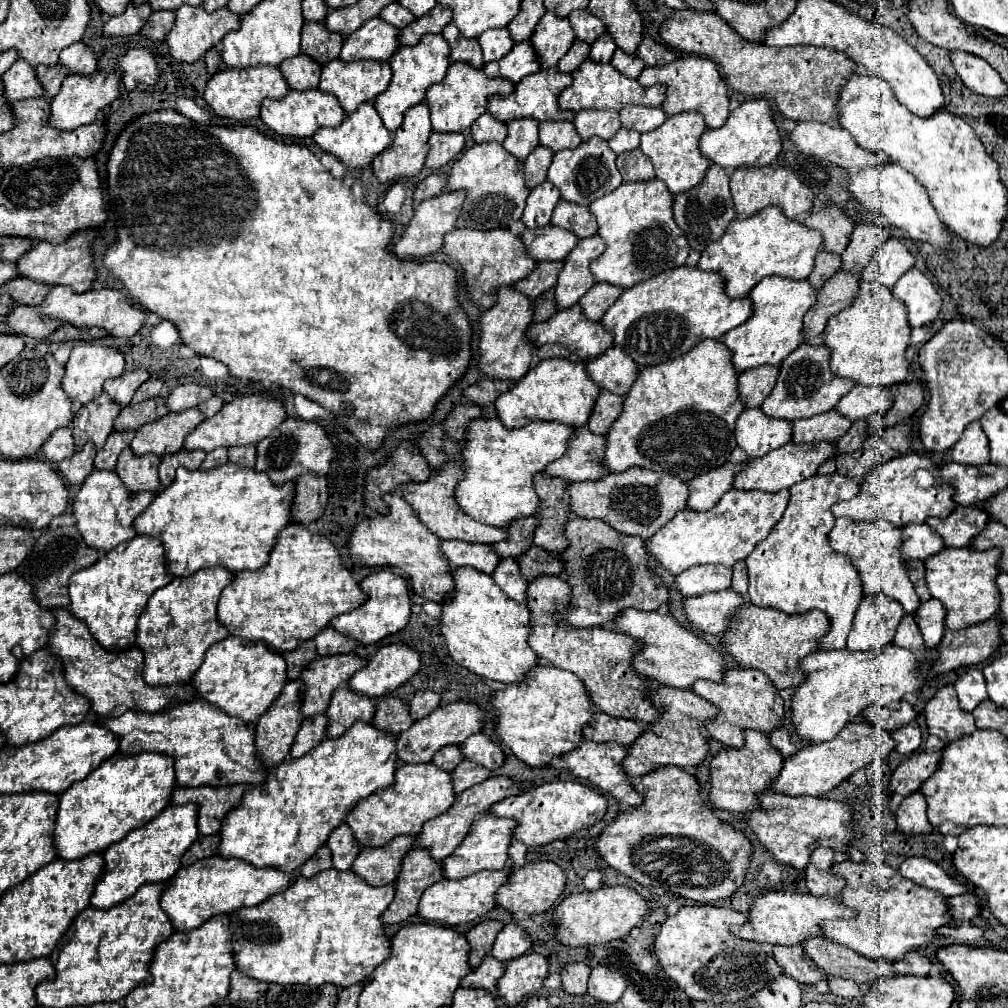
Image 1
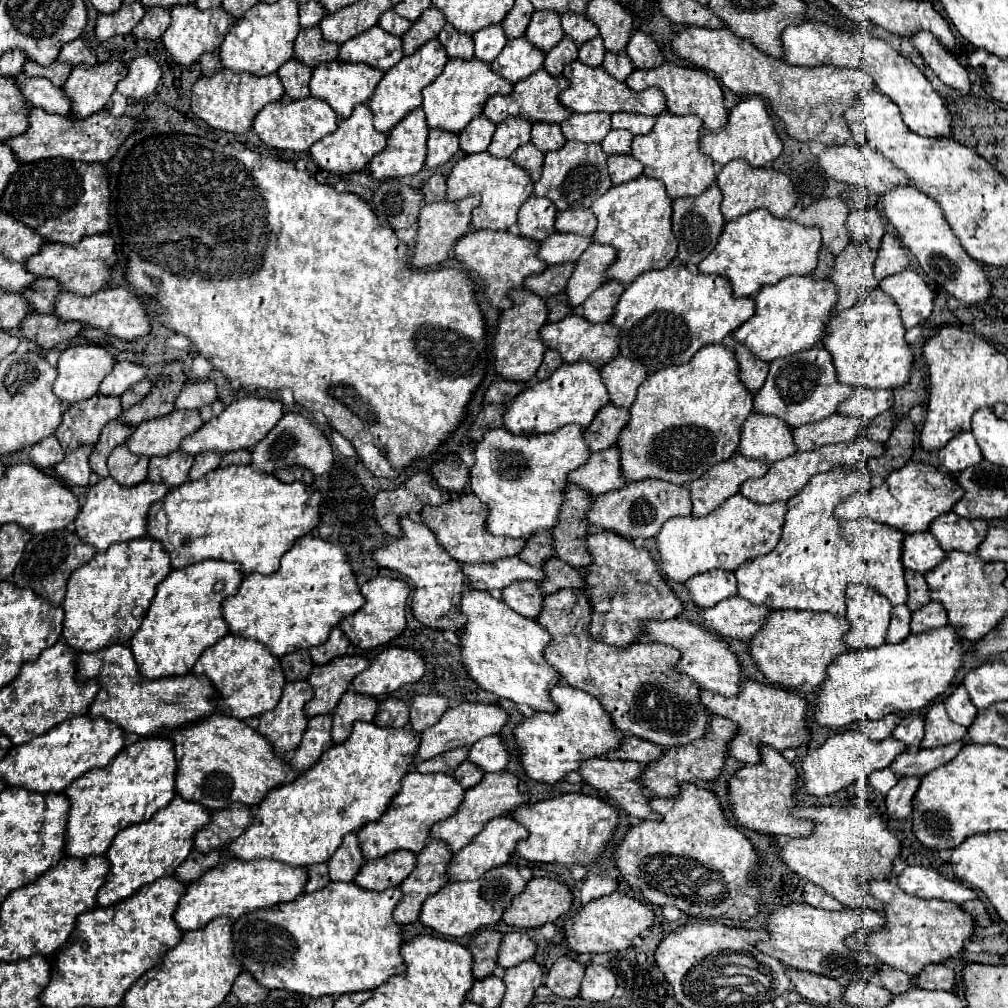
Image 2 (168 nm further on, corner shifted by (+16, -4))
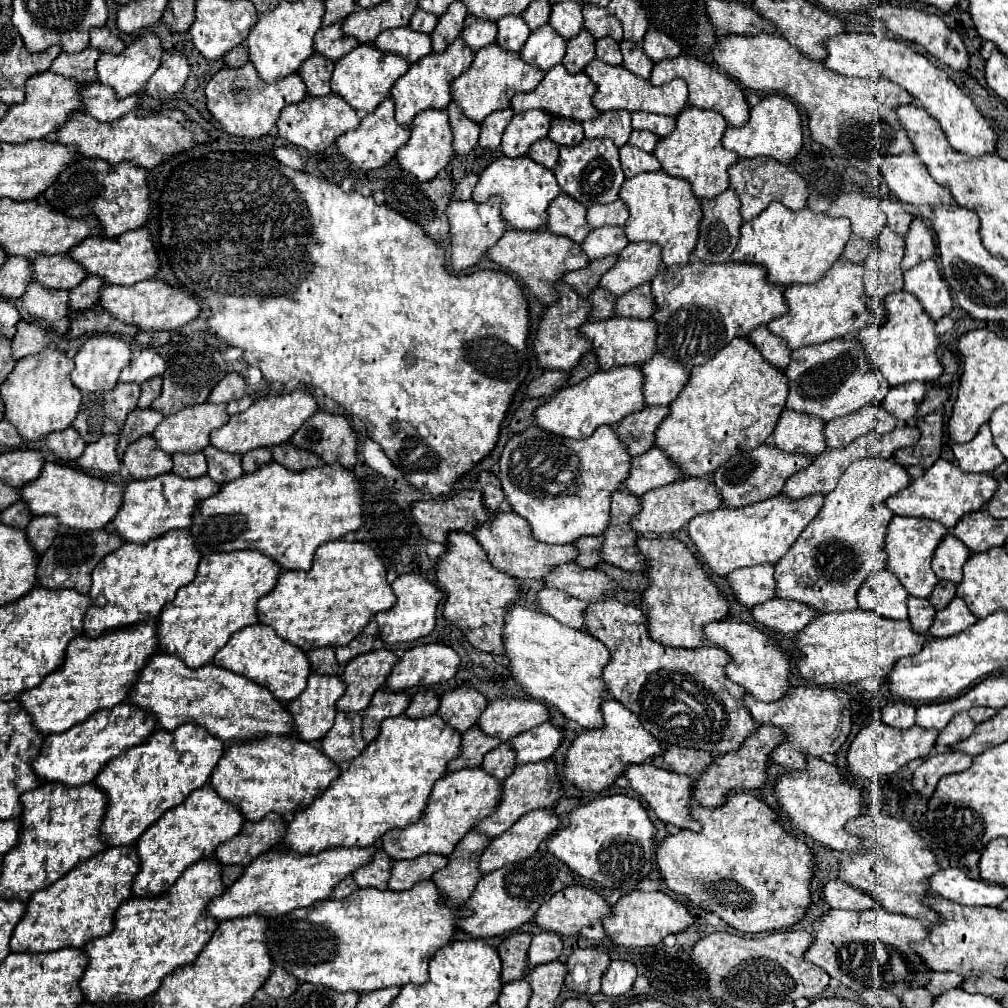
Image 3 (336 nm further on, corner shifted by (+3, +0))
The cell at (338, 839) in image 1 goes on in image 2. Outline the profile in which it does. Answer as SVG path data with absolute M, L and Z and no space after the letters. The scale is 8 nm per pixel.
M356 833L346 835L340 849L336 849L332 859L326 861L332 881L352 881L358 869L362 867L362 863L364 863L364 855L358 847Z

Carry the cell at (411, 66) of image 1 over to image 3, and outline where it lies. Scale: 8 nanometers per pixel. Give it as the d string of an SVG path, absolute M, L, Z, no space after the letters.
M459 37L443 53L431 53L409 67L409 71L391 87L391 99L395 101L395 121L409 127L413 117L425 109L447 109L451 103L451 81L457 79L473 63L473 49L469 49Z

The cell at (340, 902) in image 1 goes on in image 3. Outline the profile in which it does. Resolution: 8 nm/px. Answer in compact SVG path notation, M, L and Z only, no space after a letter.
M421 881L411 891L379 891L379 889L357 889L347 899L327 899L309 909L295 909L287 915L269 919L267 945L273 961L295 975L299 981L313 985L327 985L341 993L345 991L375 991L391 985L425 983L429 981L429 959L433 953L455 941L457 921L469 917L471 909L465 905L449 907L443 901L437 885L433 881Z

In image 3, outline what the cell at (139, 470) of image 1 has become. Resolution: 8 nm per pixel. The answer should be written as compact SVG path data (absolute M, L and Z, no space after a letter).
M145 435L131 443L123 453L123 463L135 479L151 479L173 469L171 455L159 449L153 435Z

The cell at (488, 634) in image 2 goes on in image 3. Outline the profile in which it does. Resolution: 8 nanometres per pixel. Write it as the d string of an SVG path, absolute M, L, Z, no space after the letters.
M515 605L507 613L503 639L505 639L507 657L511 661L509 671L511 671L513 679L527 691L527 695L531 699L557 707L567 719L573 719L583 729L601 729L605 725L601 705L605 701L603 693L607 693L607 687L603 683L603 667L609 663L609 649L599 639L591 637L589 633L565 627L551 615L541 613L541 611L535 613L523 605Z

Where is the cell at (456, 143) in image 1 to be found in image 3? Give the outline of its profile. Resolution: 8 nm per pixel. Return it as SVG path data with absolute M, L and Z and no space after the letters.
M451 103L447 107L449 111L449 119L451 119L451 127L453 127L453 149L455 155L465 155L469 153L477 141L479 141L479 123L471 121L469 117L465 117L461 113L461 107L457 103Z

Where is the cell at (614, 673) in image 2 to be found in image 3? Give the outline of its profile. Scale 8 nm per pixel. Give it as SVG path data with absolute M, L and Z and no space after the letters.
M605 599L591 603L585 611L585 621L589 633L603 641L611 651L611 661L603 669L605 685L609 685L609 693L615 701L629 707L641 721L641 725L653 733L663 745L677 747L693 747L709 753L729 753L741 749L741 741L757 729L751 713L743 705L745 689L733 683L725 675L725 665L729 663L729 653L717 647L699 647L699 649L675 649L665 647L653 641L647 633L647 617L637 605L629 605L615 599Z

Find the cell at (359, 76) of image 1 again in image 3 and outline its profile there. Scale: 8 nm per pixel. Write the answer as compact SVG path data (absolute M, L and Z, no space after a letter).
M359 45L357 49L353 49L351 53L347 53L345 57L341 57L335 63L335 71L331 77L331 91L341 95L355 111L375 111L377 105L389 97L389 91L393 87L393 83L403 77L409 69L409 63L395 55L395 53L385 53L379 51L373 45Z

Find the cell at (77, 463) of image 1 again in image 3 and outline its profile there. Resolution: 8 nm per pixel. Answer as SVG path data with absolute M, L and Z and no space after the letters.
M105 435L95 443L89 443L85 453L79 457L79 467L87 473L111 473L119 471L119 455L117 455L119 435Z

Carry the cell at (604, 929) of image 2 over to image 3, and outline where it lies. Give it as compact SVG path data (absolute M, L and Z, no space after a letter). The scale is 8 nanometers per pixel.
M631 891L629 895L621 897L617 905L613 905L613 915L603 919L603 927L609 939L623 947L659 945L669 933L679 933L691 927L693 923L695 923L695 915L691 915L683 903L661 891L653 891L653 893Z

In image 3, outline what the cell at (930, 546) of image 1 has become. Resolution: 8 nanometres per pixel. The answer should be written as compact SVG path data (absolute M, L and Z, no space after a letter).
M947 535L939 547L933 553L933 571L937 573L939 579L951 581L951 583L961 583L963 577L963 565L971 557L971 551L957 541L957 537Z

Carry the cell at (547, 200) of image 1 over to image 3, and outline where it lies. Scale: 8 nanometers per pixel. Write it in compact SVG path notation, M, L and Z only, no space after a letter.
M561 193L551 205L547 215L547 229L555 235L565 235L575 243L585 241L591 227L585 217L585 207L573 197Z

